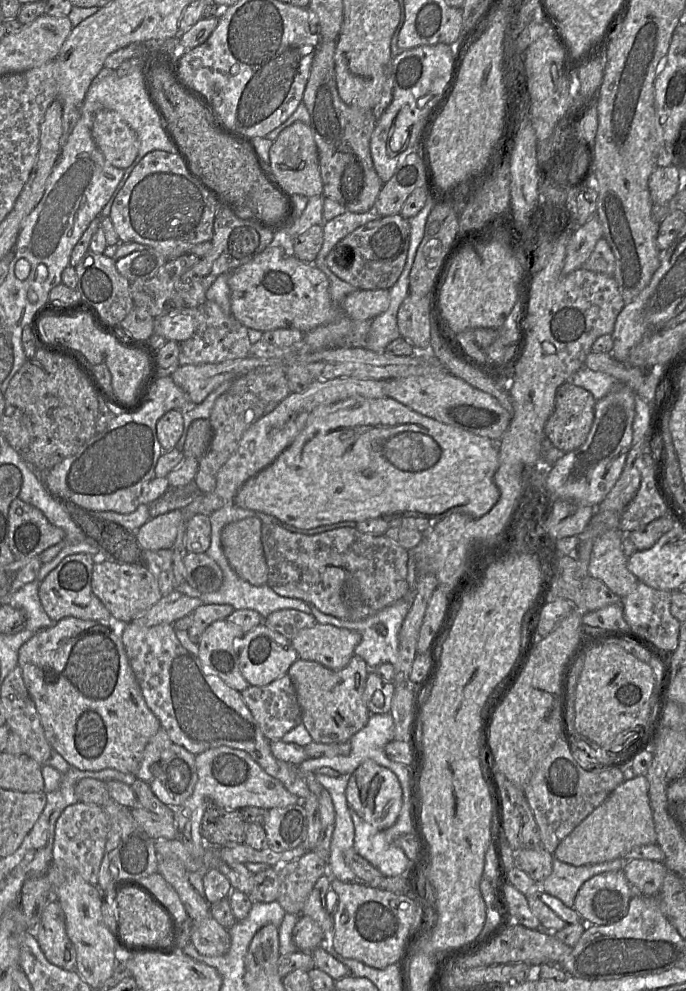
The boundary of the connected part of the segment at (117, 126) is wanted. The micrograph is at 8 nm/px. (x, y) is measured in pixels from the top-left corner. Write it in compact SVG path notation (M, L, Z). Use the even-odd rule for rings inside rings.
M99 111L93 120L92 137L112 166L125 170L135 161L139 140L134 130L114 111Z

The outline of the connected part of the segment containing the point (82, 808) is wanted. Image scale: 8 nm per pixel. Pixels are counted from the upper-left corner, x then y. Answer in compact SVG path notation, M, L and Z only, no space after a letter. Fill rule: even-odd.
M77 802L66 807L55 824L53 864L71 868L84 880L96 886L108 833L108 822L102 807Z

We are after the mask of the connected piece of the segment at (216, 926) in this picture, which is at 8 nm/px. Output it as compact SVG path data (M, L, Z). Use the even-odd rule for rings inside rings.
M209 915L200 922L193 923L190 942L200 954L221 956L229 950L231 940L227 929Z

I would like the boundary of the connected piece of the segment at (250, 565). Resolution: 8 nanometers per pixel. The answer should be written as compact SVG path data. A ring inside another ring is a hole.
M249 517L231 522L221 533L224 554L236 574L254 586L262 586L268 581L268 567L263 551L261 532L262 521L258 517Z

